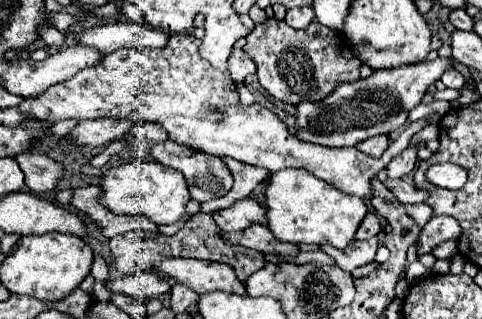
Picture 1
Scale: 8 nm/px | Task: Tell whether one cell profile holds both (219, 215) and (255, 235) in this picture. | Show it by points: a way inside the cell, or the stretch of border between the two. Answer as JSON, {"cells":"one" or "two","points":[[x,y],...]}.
{"cells":"two","points":[[219,229],[228,232],[237,232],[245,230],[246,228],[253,226],[255,223],[265,224],[268,227]]}

